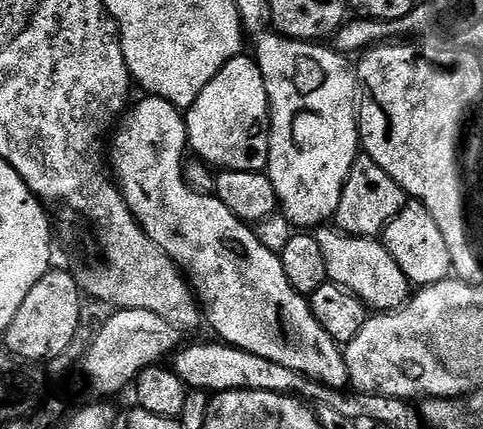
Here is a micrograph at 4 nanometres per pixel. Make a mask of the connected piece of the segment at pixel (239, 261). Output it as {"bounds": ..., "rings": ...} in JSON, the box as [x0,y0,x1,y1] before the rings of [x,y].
{"bounds":[107,95,350,389],"rings":[[[146,95],[141,99],[145,100],[137,105],[134,103],[120,117],[111,136],[107,160],[131,214],[187,277],[207,324],[231,347],[249,351],[259,358],[268,358],[270,362],[279,362],[279,366],[287,366],[287,370],[295,370],[321,384],[344,389],[350,381],[342,345],[333,340],[323,326],[319,326],[308,299],[298,294],[291,282],[287,282],[280,255],[263,246],[256,231],[235,218],[235,214],[231,214],[231,210],[227,210],[216,195],[199,194],[186,182],[183,165],[187,159],[189,135],[182,109],[158,96]]]}

